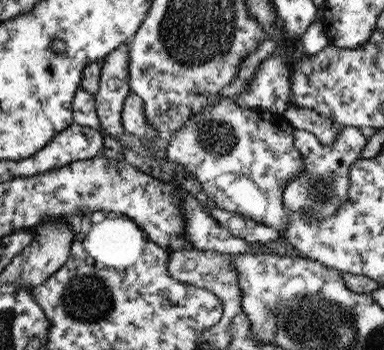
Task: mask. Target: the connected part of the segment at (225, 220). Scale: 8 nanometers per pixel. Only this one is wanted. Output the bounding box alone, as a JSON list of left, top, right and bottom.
[204,201,283,245]

